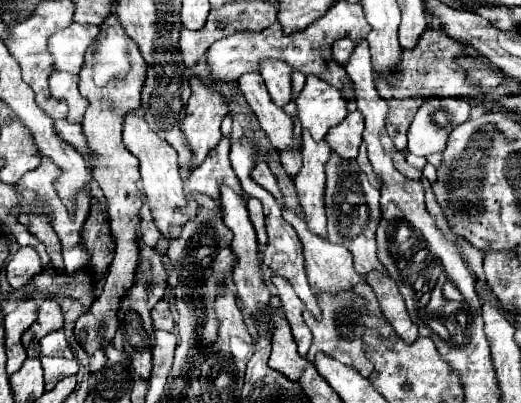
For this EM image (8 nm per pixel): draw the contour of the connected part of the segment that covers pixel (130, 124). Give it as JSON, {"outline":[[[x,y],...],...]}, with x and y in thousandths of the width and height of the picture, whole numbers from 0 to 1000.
{"outline":[[[259,278],[240,293],[236,352],[240,352],[244,372],[251,372],[251,382],[259,382],[267,392],[267,407],[271,407],[271,467],[274,467],[274,481],[278,481],[282,506],[290,516],[290,536],[294,536],[305,576],[317,591],[324,591],[328,586],[324,571],[332,561],[351,561],[363,546],[363,536],[344,521],[344,516],[359,511],[359,491],[355,491],[351,452],[347,452],[347,437],[344,437],[340,377],[324,352],[305,342],[305,333],[286,318],[286,308],[278,303],[278,293],[271,283],[259,283]]]}

